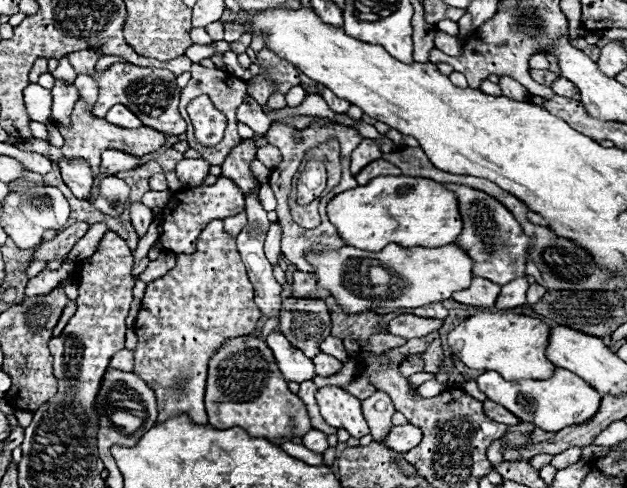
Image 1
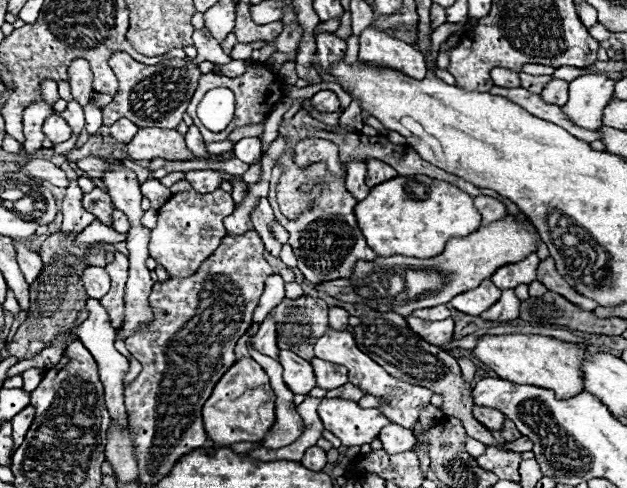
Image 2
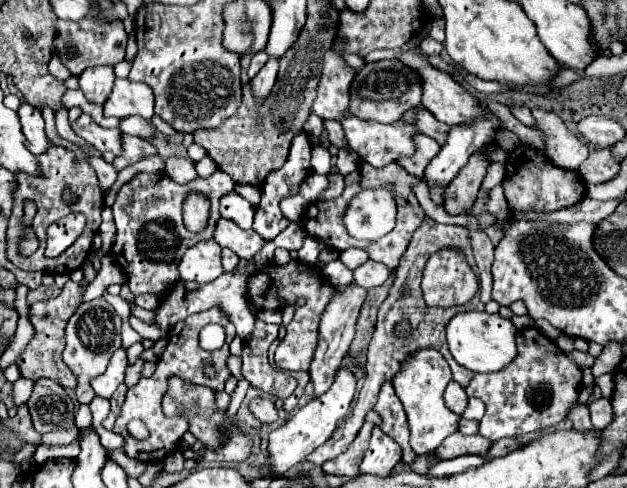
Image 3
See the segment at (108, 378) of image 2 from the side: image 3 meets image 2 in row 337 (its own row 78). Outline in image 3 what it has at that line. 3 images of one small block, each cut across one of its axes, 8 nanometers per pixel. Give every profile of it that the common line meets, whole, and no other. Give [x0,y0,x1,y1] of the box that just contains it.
[78,66,116,104]

